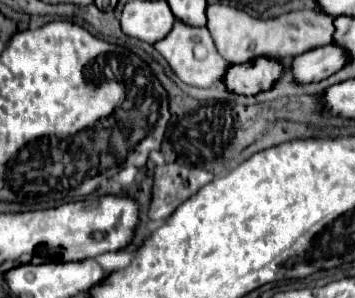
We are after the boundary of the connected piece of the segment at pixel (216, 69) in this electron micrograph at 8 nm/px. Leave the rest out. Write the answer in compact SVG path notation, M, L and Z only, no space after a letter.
M177 20L173 30L163 40L159 40L155 44L155 48L163 54L163 58L171 64L175 74L185 84L191 84L191 86L197 86L197 88L209 88L211 84L221 82L227 68L231 66L231 64L227 64L227 60L223 60L223 56L219 56L215 42L211 40L211 34L205 26L195 28L195 26L189 26L189 24L183 24L183 22Z

